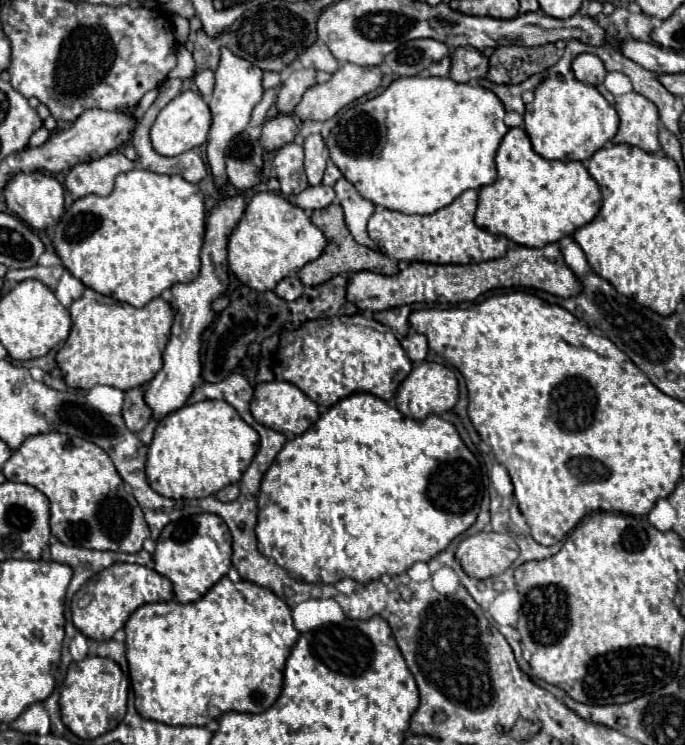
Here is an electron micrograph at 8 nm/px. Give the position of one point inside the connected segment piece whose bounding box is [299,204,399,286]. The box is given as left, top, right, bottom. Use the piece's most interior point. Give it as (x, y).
(343, 255)

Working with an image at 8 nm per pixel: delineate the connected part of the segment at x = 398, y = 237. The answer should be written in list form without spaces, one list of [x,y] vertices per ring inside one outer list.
[[[465,190],[449,206],[425,216],[407,216],[397,210],[377,206],[375,214],[369,218],[367,232],[381,250],[387,250],[387,254],[397,260],[431,262],[431,264],[475,264],[501,258],[507,252],[509,240],[501,234],[491,234],[487,230],[477,228],[473,222],[475,208],[477,208],[475,190]]]

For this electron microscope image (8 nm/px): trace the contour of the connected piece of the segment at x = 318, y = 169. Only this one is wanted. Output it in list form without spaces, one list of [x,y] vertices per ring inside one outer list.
[[[311,134],[305,138],[303,148],[305,148],[305,172],[309,178],[309,184],[317,186],[317,184],[321,184],[325,164],[329,160],[327,144],[325,144],[321,134]]]

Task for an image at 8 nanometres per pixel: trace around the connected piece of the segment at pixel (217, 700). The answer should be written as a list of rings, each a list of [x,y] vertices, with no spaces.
[[[223,576],[203,598],[199,598],[197,602],[191,602],[191,604],[181,604],[181,602],[175,602],[175,600],[169,600],[169,602],[155,602],[149,604],[143,604],[141,608],[137,608],[127,624],[125,624],[125,647],[126,658],[129,666],[130,683],[133,686],[133,692],[135,692],[135,708],[139,710],[139,714],[143,718],[151,718],[151,720],[157,720],[157,722],[163,722],[163,724],[169,724],[169,726],[205,726],[209,724],[211,720],[217,720],[219,718],[219,712],[249,712],[249,714],[261,714],[265,712],[275,700],[277,696],[281,694],[281,688],[283,688],[283,670],[285,670],[285,662],[299,638],[299,632],[295,630],[293,626],[293,620],[291,620],[291,608],[279,598],[275,596],[271,590],[263,588],[263,586],[257,586],[253,582],[231,582],[227,576]]]

